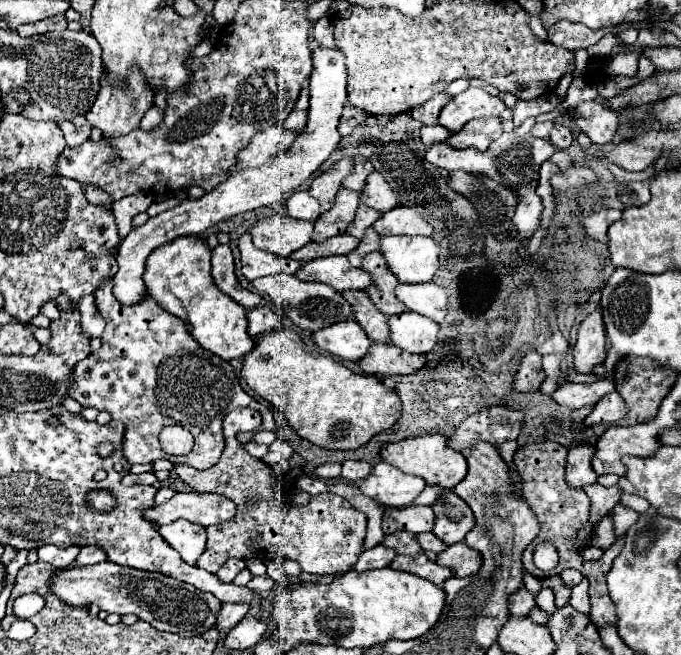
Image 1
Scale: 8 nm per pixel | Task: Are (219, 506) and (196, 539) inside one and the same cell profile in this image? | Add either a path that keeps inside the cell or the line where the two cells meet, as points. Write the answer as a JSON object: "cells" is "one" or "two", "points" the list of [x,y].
{"cells":"two","points":[[157,528],[162,528],[164,525],[169,525],[181,518],[198,525],[203,525],[206,528]]}

